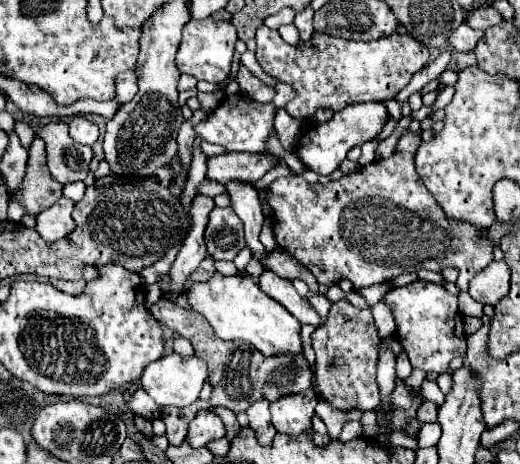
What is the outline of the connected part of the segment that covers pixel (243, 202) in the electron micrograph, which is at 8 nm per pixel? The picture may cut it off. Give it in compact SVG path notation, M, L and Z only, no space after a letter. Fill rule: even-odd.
M227 183L225 189L231 197L231 207L245 225L245 241L255 259L265 255L265 247L259 243L259 231L263 225L263 211L259 203L259 191L253 183Z

